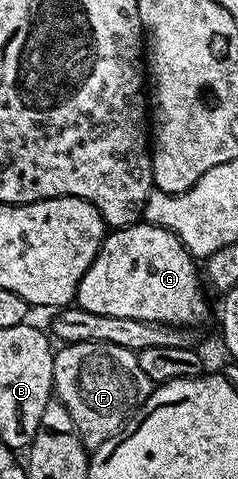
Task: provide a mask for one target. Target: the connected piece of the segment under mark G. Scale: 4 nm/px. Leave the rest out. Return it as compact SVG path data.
M147 222L117 228L105 235L102 246L76 291L75 307L90 310L90 314L110 314L110 318L134 318L138 322L193 326L208 316L208 300L204 297L202 276L197 261L174 233Z

